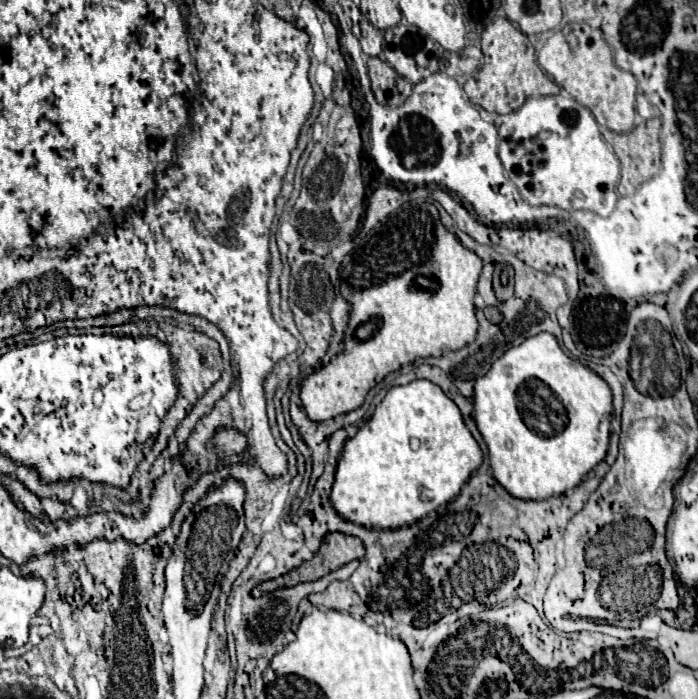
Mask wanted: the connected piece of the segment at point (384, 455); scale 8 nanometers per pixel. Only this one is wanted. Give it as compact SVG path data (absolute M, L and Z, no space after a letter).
M412 380L406 386L390 388L368 424L364 424L354 438L346 440L330 500L338 514L354 524L368 528L400 528L450 502L480 464L482 450L466 428L458 406L430 380Z

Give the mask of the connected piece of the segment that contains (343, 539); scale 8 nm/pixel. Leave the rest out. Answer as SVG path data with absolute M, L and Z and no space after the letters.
M340 532L326 534L318 552L310 562L304 562L302 566L288 572L286 576L272 580L272 586L280 588L280 586L294 586L298 582L318 580L324 574L348 564L350 560L360 560L362 556L364 556L364 544L360 538Z

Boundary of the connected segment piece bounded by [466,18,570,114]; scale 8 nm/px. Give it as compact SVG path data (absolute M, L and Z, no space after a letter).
M496 18L488 28L484 28L484 32L482 32L482 54L484 54L484 64L478 70L478 74L474 76L476 88L474 90L466 88L466 92L468 92L468 96L470 96L470 100L474 104L482 106L488 112L508 114L512 110L518 110L528 96L550 96L550 94L566 94L566 96L570 96L564 88L554 84L548 74L542 72L542 68L536 64L534 46L530 44L528 36L524 32L520 32L508 18Z

